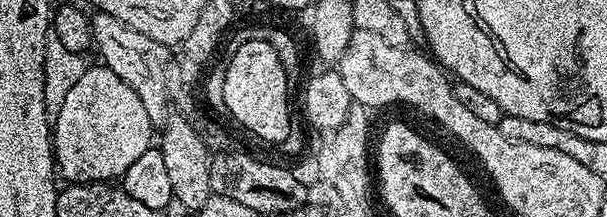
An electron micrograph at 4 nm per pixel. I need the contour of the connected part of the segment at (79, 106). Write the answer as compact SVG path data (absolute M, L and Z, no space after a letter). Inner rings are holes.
M102 65L88 66L85 73L81 73L81 81L65 93L65 101L57 109L57 114L53 119L53 146L55 148L55 165L60 176L67 178L68 184L89 182L106 183L115 181L122 177L145 153L153 146L151 139L151 115L152 112L137 97L135 90L130 87L113 69Z

